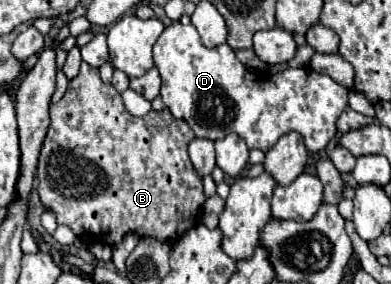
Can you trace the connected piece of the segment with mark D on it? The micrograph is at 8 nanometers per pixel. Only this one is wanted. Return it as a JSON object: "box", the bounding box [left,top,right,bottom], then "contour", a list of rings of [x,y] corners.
{"box":[153,22,347,154],"contour":[[[173,22],[163,30],[159,40],[153,46],[153,60],[157,70],[161,72],[161,100],[171,110],[175,118],[183,118],[193,128],[195,136],[217,140],[227,136],[229,132],[237,132],[243,136],[249,148],[259,148],[263,152],[271,150],[273,144],[287,132],[295,130],[301,132],[305,138],[305,146],[309,152],[319,154],[329,140],[335,138],[337,128],[335,120],[339,118],[339,112],[347,106],[347,88],[333,82],[327,74],[317,74],[311,68],[287,68],[277,74],[277,84],[273,82],[271,74],[249,72],[235,56],[235,52],[227,46],[215,46],[207,48],[199,40],[199,32],[195,26],[183,26],[181,22]]]}

